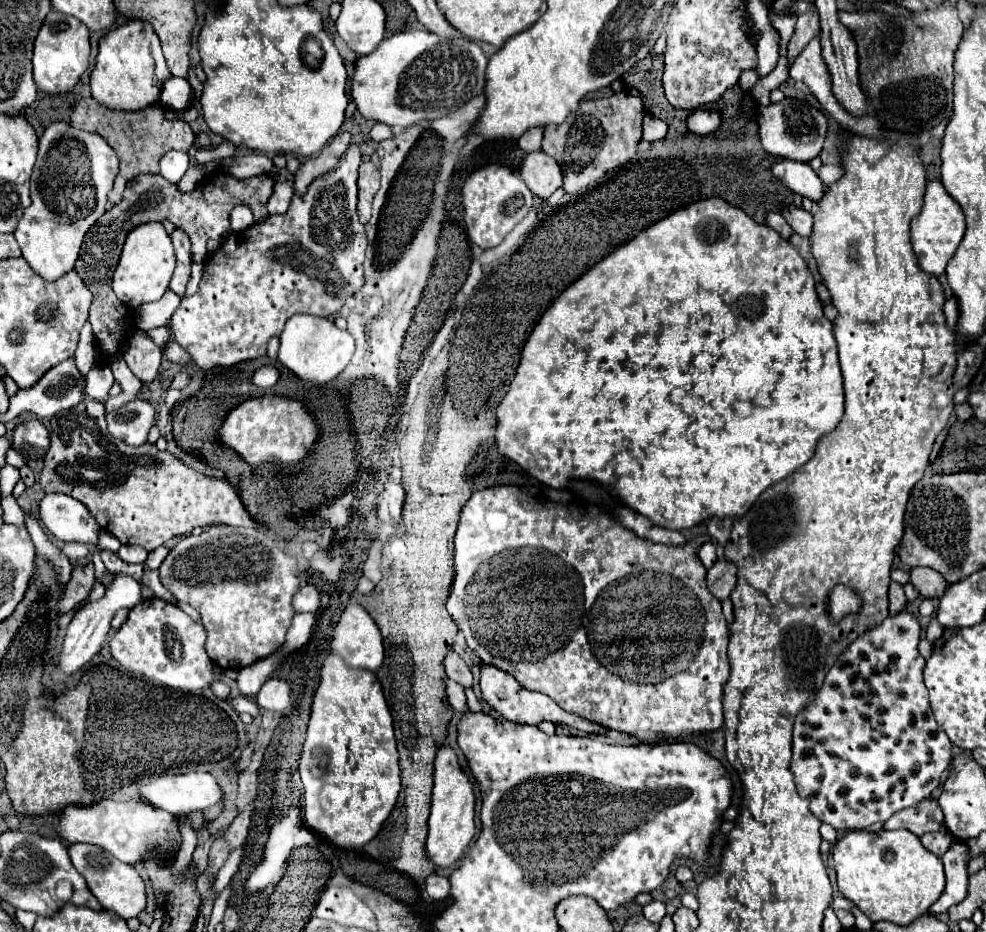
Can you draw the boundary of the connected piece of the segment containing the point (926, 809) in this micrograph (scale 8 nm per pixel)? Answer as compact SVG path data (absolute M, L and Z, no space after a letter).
M928 798L924 802L920 802L914 808L902 810L900 814L894 814L890 818L890 822L884 824L886 830L910 830L916 836L922 836L926 832L938 832L942 826L942 812L938 802L930 802Z

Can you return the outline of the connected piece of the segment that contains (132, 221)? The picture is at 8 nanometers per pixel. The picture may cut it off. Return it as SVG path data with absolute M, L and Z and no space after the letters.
M140 174L138 178L130 180L124 190L122 202L112 206L88 230L82 250L80 250L80 256L76 260L78 276L82 276L84 284L94 294L94 300L90 306L90 324L92 324L92 330L94 330L100 350L110 358L120 356L120 352L122 352L124 332L120 330L118 320L130 316L130 310L116 298L110 284L112 284L112 274L114 274L118 258L120 258L120 250L124 246L124 238L130 230L134 230L136 226L146 224L146 222L170 220L176 228L180 228L182 232L188 234L188 238L192 242L192 260L202 262L204 256L208 254L208 250L206 250L208 240L222 244L226 234L230 232L230 222L228 222L230 210L238 204L246 204L246 206L250 206L250 210L254 214L254 222L258 224L258 222L266 220L266 216L268 216L266 202L272 192L274 192L274 178L270 174L260 174L260 176L252 176L252 178L244 178L244 180L234 178L234 176L212 176L212 178L208 176L192 192L180 192L180 188L176 184L170 184L162 176L154 176L154 174Z

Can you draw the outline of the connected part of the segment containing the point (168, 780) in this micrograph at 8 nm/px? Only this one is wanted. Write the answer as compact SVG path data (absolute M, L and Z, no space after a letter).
M186 772L186 774L162 774L152 778L152 782L142 784L138 788L138 796L142 800L146 800L148 804L166 810L168 814L172 814L174 818L178 816L186 816L194 810L204 810L210 808L214 804L220 802L222 798L222 788L218 786L218 782L214 780L214 776L206 774L206 772Z

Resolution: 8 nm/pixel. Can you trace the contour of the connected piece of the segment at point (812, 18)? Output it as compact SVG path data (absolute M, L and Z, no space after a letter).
M814 6L812 10L804 12L798 16L798 22L796 22L796 32L788 44L788 62L792 64L792 60L804 50L804 46L816 38L820 32L820 14L818 14L818 8Z

